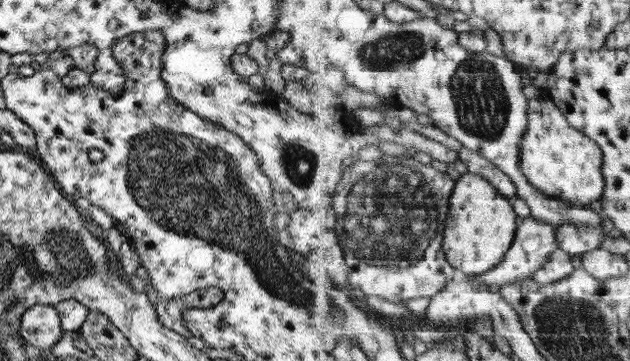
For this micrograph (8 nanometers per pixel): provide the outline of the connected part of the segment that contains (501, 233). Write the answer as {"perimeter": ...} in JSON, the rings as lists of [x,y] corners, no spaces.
{"perimeter":[[[463,174],[452,192],[452,212],[444,230],[444,253],[461,275],[481,275],[497,267],[507,256],[516,240],[520,219],[512,208],[512,200],[500,193],[481,175]]]}

